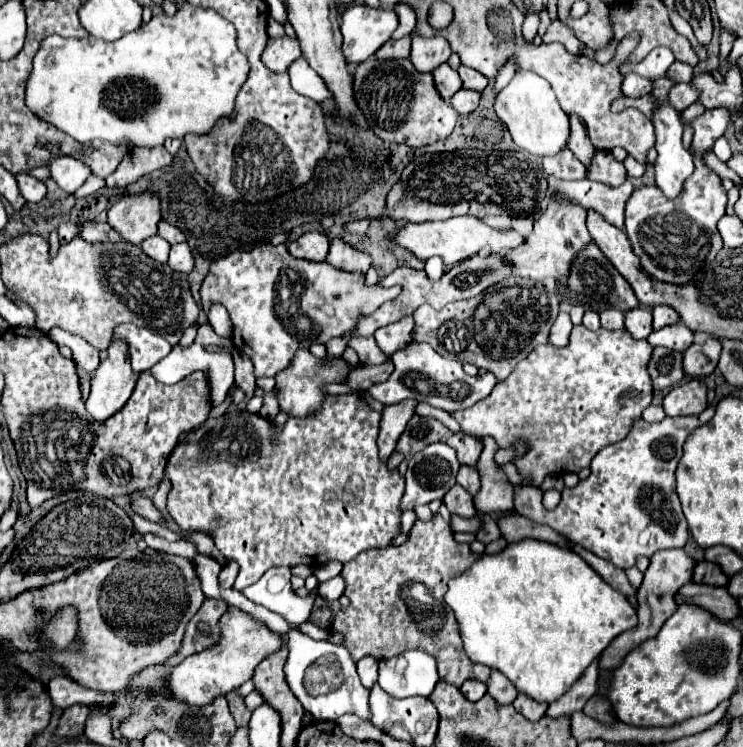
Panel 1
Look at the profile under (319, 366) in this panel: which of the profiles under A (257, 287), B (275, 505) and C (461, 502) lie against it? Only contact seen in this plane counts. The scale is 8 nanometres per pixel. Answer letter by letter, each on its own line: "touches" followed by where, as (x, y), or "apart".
A: touches (291, 361)
B: touches (309, 413)
C: apart

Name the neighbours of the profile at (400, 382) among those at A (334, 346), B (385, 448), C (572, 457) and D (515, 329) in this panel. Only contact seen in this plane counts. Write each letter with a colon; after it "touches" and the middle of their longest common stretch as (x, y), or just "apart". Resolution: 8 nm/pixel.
A: apart
B: touches (402, 401)
C: touches (478, 400)
D: touches (437, 351)

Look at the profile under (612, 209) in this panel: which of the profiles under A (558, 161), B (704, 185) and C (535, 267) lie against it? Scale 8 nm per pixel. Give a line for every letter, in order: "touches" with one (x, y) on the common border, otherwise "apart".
A: touches (565, 179)
B: touches (624, 207)
C: touches (568, 201)

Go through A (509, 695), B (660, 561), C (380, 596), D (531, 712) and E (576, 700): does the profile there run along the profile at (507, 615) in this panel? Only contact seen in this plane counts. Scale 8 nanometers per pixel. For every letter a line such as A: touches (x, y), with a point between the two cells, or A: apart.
A: touches (508, 679)
B: touches (621, 631)
C: touches (456, 620)
D: touches (533, 697)
E: touches (575, 681)

